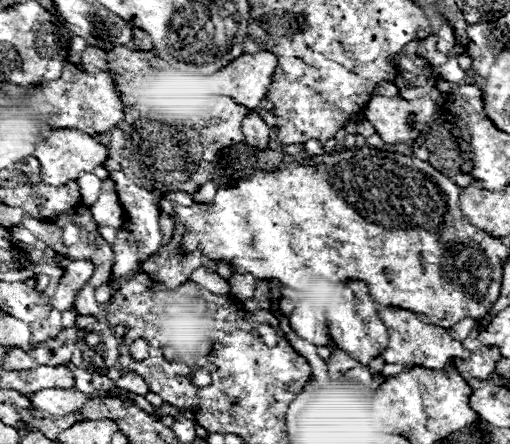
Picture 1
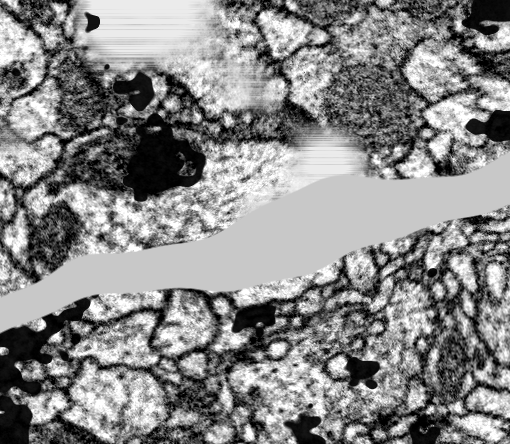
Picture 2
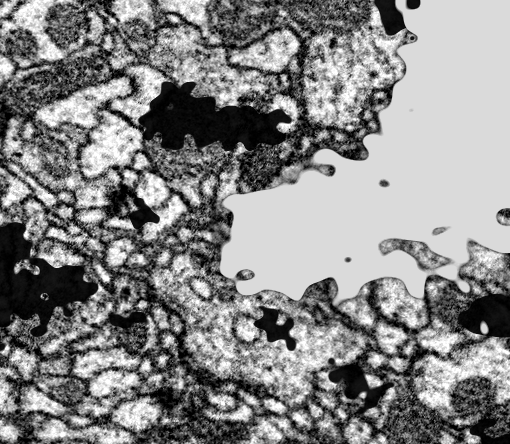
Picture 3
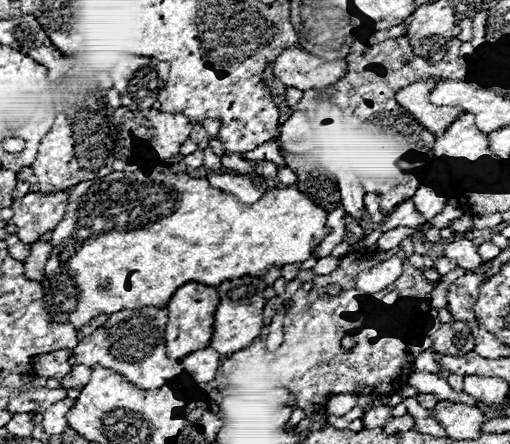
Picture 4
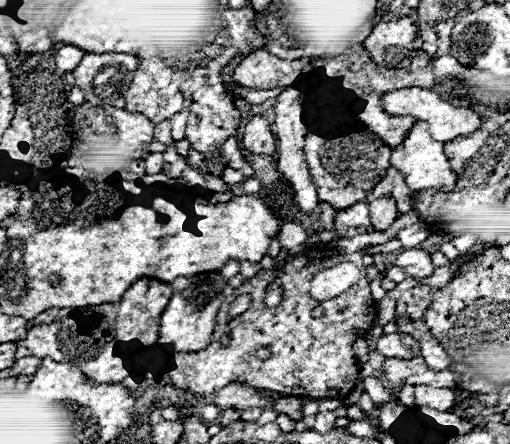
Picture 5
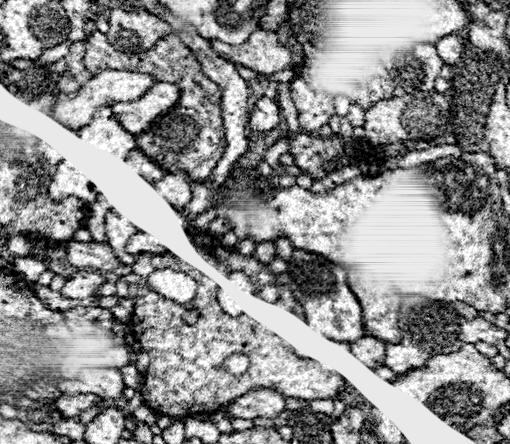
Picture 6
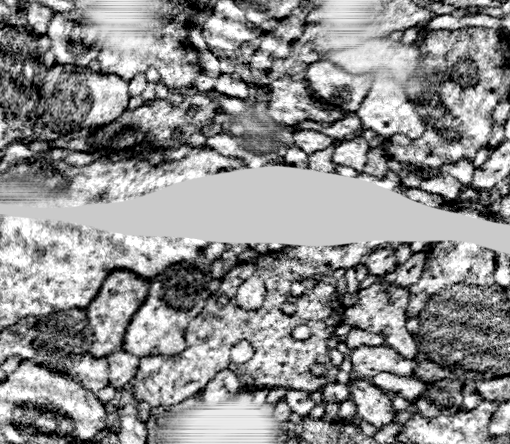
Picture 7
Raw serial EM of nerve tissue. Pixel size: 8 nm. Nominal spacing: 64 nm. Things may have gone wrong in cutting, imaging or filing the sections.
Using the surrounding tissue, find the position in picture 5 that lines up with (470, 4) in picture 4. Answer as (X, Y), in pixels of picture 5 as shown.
(436, 14)

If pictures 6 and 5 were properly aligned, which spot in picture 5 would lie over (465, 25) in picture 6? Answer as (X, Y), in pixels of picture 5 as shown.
(52, 36)

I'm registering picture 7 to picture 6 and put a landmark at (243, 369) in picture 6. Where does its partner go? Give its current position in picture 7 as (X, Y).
(235, 358)

